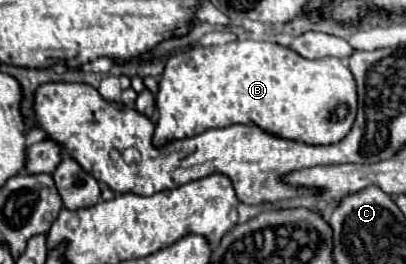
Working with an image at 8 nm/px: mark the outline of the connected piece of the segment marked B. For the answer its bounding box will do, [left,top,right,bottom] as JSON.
[154,40,356,146]

